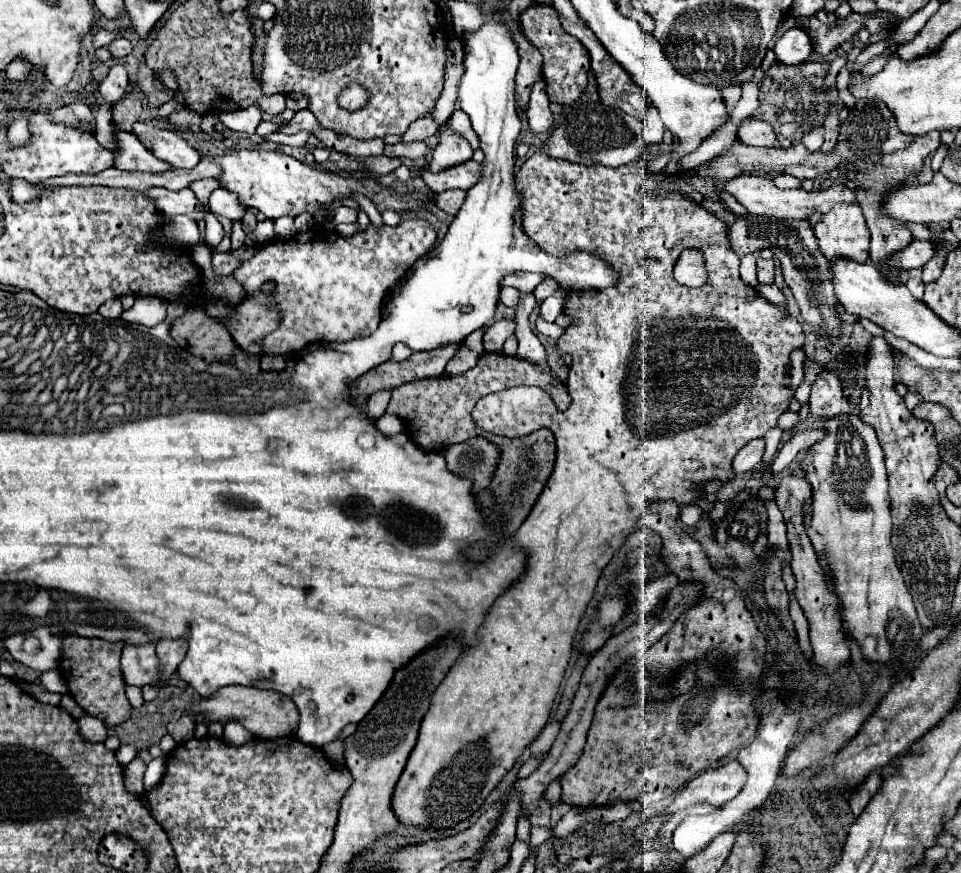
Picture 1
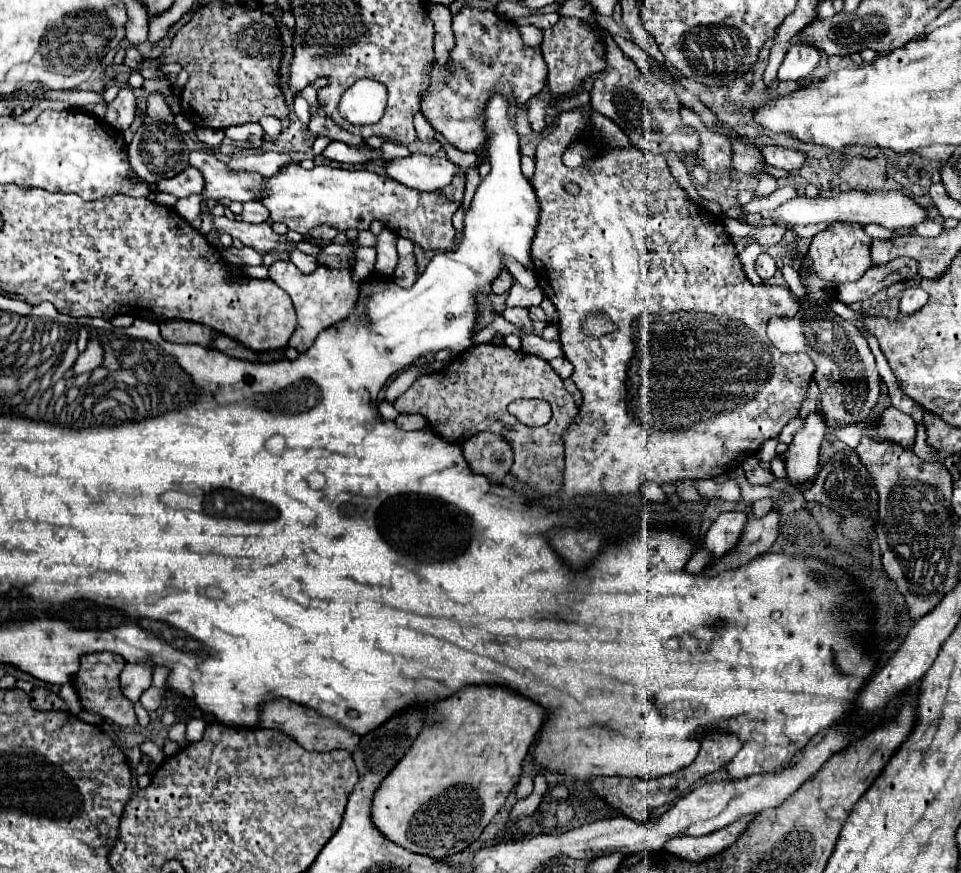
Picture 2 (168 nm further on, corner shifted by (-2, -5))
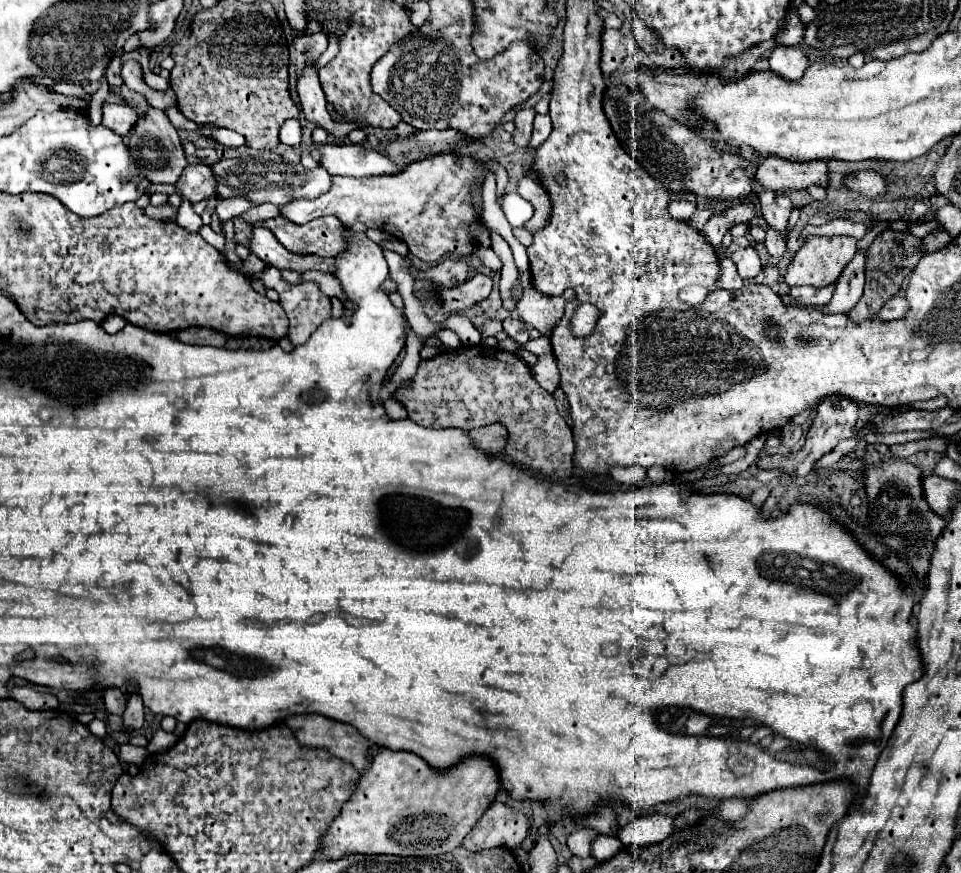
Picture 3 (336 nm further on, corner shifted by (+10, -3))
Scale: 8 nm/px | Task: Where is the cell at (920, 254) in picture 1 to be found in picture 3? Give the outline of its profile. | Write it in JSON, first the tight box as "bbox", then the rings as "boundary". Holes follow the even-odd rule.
{"bbox":[789,284,835,306],"boundary":[[[835,284],[823,286],[823,288],[813,288],[813,286],[799,286],[799,288],[789,288],[789,294],[793,300],[789,300],[791,304],[799,304],[799,306],[825,306],[831,296],[833,296]]]}

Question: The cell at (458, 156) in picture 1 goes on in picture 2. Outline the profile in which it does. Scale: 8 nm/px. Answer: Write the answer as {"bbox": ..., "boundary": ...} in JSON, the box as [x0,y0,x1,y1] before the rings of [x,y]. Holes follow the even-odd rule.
{"bbox":[421,6,547,152],"boundary":[[[463,6],[451,22],[455,34],[455,48],[451,52],[465,52],[465,64],[457,60],[449,60],[445,66],[437,64],[437,60],[431,64],[431,84],[421,94],[421,114],[455,148],[475,152],[487,140],[483,138],[483,106],[487,106],[491,90],[499,90],[509,104],[525,104],[545,86],[547,64],[541,48],[525,46],[517,26],[491,10]]]}

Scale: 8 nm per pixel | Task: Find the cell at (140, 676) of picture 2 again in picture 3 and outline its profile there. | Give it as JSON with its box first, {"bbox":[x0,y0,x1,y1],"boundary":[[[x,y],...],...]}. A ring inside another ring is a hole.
{"bbox":[103,688,127,714],"boundary":[[[107,688],[105,694],[103,694],[103,700],[105,700],[105,708],[107,708],[107,712],[123,714],[125,704],[127,704],[127,696],[125,696],[119,688]]]}

